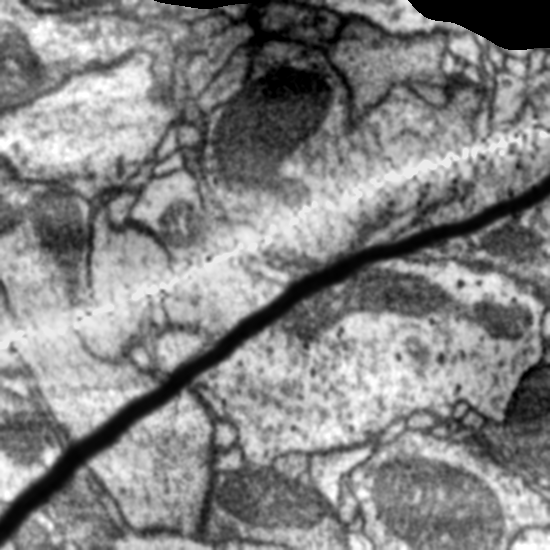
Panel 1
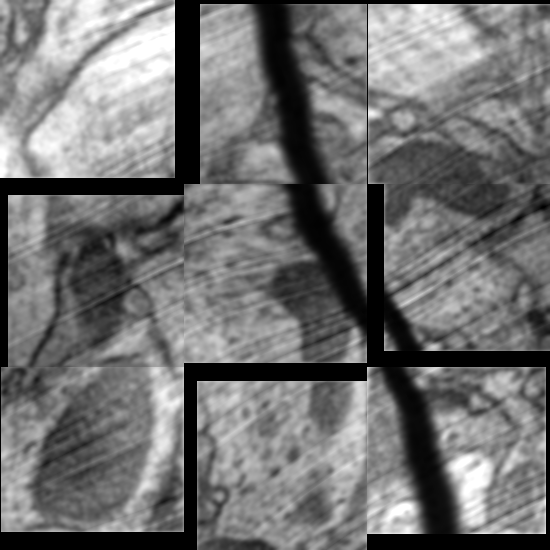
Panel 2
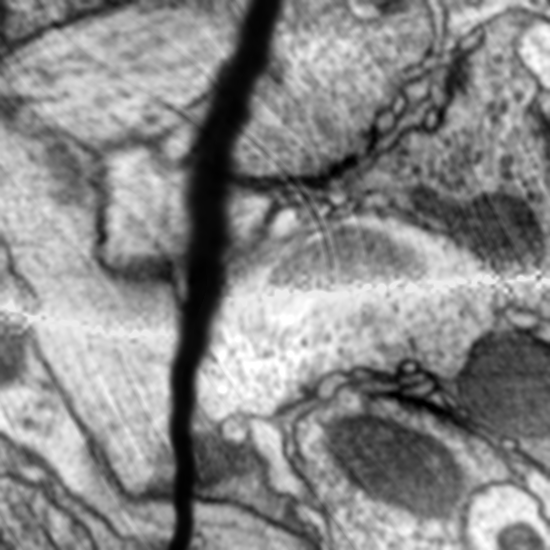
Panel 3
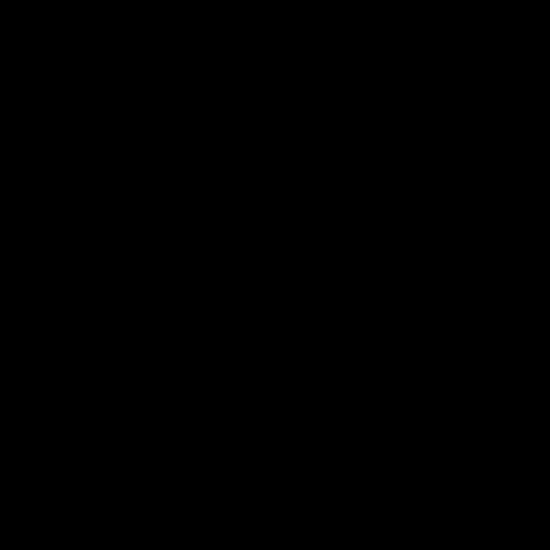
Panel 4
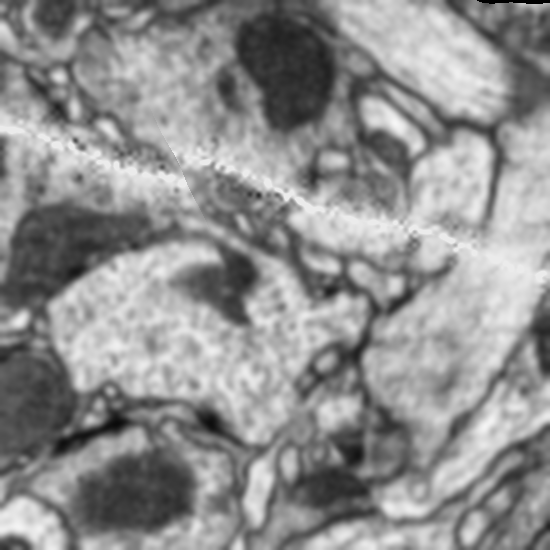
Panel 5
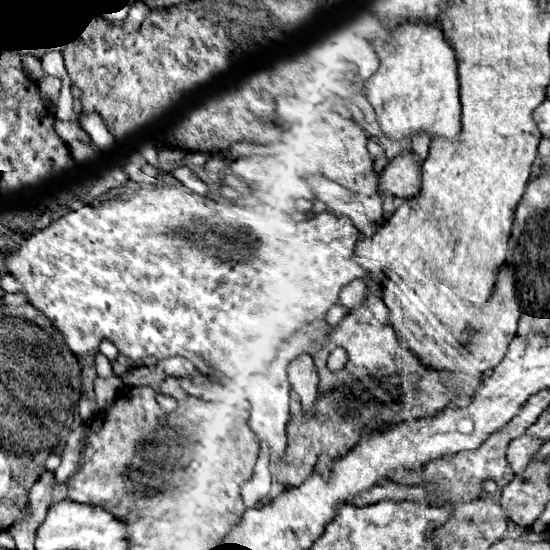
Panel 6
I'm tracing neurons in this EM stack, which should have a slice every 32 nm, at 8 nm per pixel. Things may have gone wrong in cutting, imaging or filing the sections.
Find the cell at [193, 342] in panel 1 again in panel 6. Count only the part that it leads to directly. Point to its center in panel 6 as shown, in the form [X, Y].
[404, 177]

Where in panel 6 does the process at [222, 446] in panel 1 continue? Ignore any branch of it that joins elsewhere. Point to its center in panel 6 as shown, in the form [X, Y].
[353, 293]

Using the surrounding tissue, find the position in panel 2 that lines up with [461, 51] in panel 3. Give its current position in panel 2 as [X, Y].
[466, 394]

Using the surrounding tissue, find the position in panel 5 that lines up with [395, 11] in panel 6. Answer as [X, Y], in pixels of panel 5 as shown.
[453, 110]

